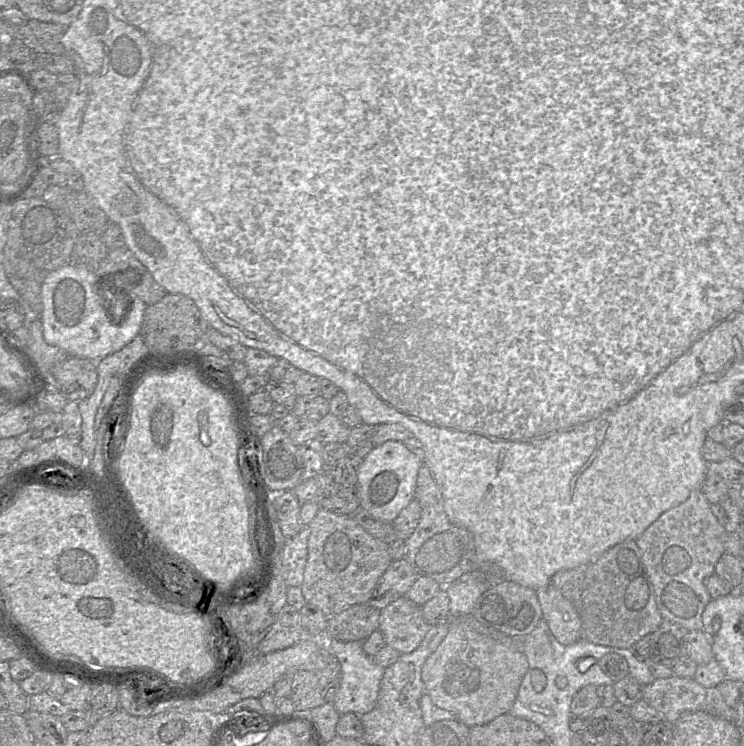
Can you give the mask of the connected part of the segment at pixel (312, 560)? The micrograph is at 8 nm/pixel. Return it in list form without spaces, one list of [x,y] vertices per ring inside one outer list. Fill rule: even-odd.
[[[319,508],[309,524],[308,556],[302,594],[326,617],[337,615],[355,604],[366,604],[392,562],[388,544],[365,531],[350,515]]]

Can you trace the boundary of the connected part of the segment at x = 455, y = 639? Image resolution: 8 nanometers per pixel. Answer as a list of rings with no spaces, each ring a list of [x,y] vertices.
[[[451,624],[443,641],[423,664],[421,678],[434,705],[453,713],[470,728],[510,712],[528,668],[520,645],[505,645],[466,624]]]

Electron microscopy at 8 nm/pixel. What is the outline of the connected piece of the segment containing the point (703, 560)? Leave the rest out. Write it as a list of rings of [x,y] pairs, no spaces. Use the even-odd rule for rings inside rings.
[[[700,489],[693,490],[682,504],[662,513],[635,541],[641,551],[642,562],[652,583],[658,610],[663,621],[679,624],[688,630],[703,630],[702,614],[712,600],[705,579],[715,574],[715,567],[725,553],[727,534],[710,509],[710,503]]]

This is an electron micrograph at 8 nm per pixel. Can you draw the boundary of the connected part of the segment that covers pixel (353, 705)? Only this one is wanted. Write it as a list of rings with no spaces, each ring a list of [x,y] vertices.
[[[326,636],[322,640],[341,665],[340,686],[333,702],[338,713],[355,713],[360,716],[372,711],[377,702],[385,668],[376,664],[373,658],[364,652],[362,641],[339,641]]]

